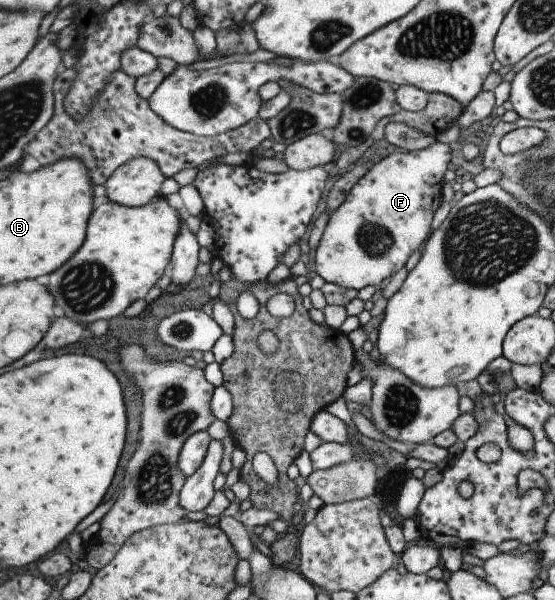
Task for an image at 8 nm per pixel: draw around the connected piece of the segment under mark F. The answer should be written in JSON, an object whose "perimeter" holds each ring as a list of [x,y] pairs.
{"perimeter":[[[432,141],[428,147],[424,147],[424,149],[412,150],[412,151],[396,151],[390,153],[383,159],[379,160],[378,163],[372,164],[370,169],[360,177],[360,179],[350,188],[348,195],[344,198],[344,201],[338,205],[338,207],[329,215],[327,219],[326,225],[324,226],[322,235],[318,241],[318,245],[315,247],[315,255],[314,255],[314,271],[316,275],[319,275],[325,282],[334,283],[334,285],[339,285],[340,287],[346,289],[362,289],[362,287],[366,287],[366,285],[374,285],[378,286],[378,283],[382,281],[382,279],[386,279],[386,277],[390,277],[396,273],[399,269],[404,267],[404,263],[406,263],[406,259],[410,257],[410,253],[412,251],[416,251],[426,239],[428,239],[428,235],[430,235],[430,221],[432,221],[432,215],[436,209],[438,209],[438,205],[440,205],[440,201],[442,197],[440,196],[440,190],[443,186],[443,178],[444,171],[446,171],[446,167],[448,167],[448,162],[450,161],[450,147],[448,144],[440,143],[440,141]]]}

